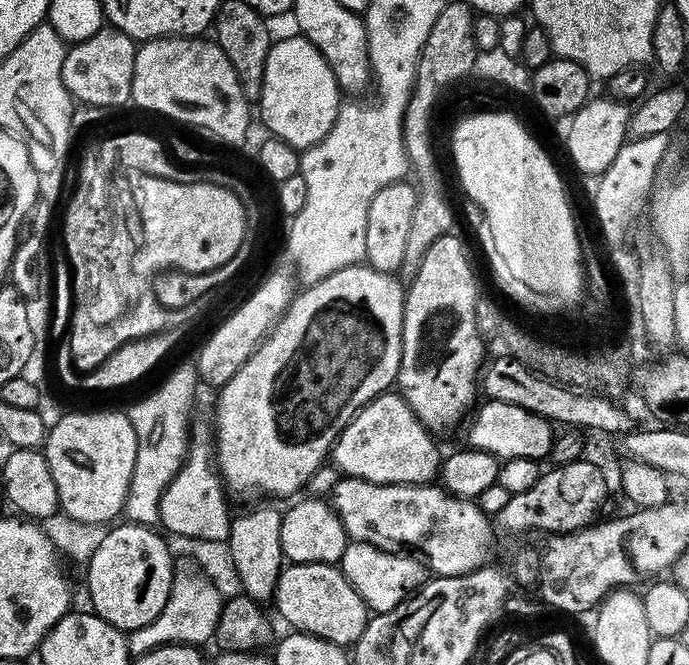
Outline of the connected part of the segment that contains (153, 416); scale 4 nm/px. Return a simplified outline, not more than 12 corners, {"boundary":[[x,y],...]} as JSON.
{"boundary":[[176,368],[127,409],[136,435],[124,502],[134,524],[160,524],[159,500],[188,449],[198,385]]}

